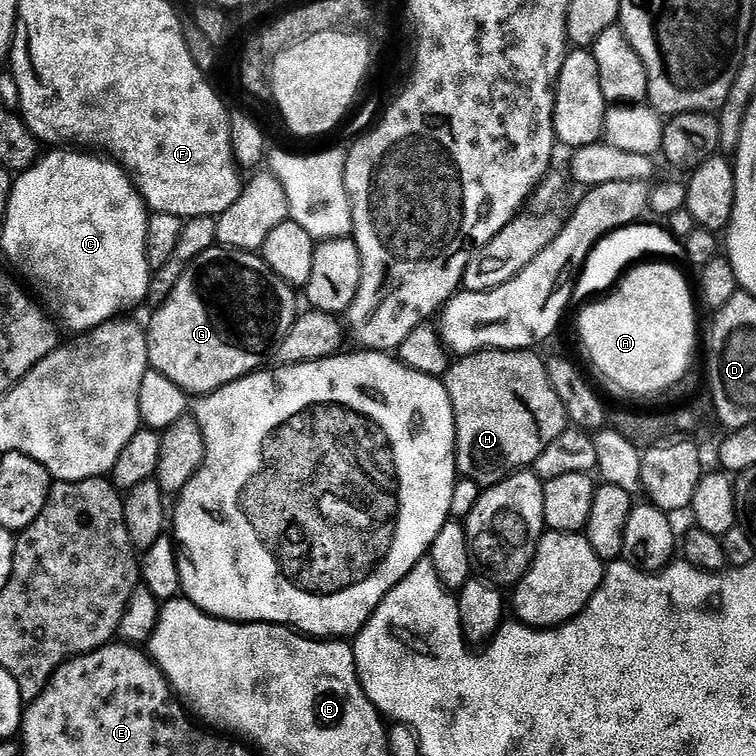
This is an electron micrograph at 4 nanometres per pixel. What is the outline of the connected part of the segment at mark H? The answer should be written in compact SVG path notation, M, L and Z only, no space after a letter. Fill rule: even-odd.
M488 348L485 352L475 352L469 356L453 359L449 363L448 371L444 373L442 379L446 386L446 394L450 394L450 402L454 410L454 422L456 423L456 470L461 477L470 479L479 486L491 486L502 482L512 473L535 465L538 454L542 454L542 450L546 450L546 446L550 446L550 442L554 442L554 438L558 438L558 434L562 434L569 428L570 421L566 410L562 406L562 398L558 398L558 394L548 377L548 365L543 359L540 361L538 353L539 351L536 350L525 350L522 348L518 350Z

